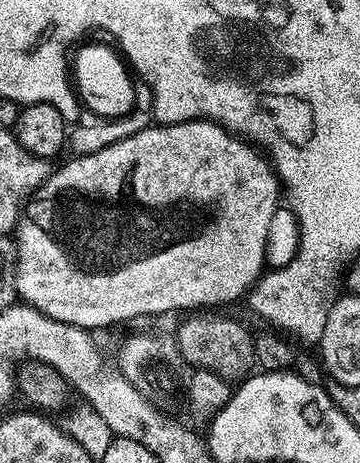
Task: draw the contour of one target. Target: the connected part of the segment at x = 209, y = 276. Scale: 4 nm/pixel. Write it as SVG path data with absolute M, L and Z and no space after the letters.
M200 119L198 121L181 121L178 125L164 125L159 123L154 127L141 130L140 133L129 135L125 139L121 139L117 143L113 143L109 147L97 151L93 155L85 155L84 157L75 155L70 159L72 161L65 162L60 169L58 166L52 172L51 176L47 178L47 182L32 195L31 200L23 206L23 211L19 218L17 226L17 240L19 243L17 294L26 304L32 305L34 309L41 311L45 315L49 315L49 319L57 319L61 323L69 323L79 329L96 331L95 329L103 329L106 325L119 325L122 321L131 321L134 317L151 317L154 313L171 313L174 309L199 311L202 310L199 309L202 305L227 305L230 301L237 300L238 297L246 298L250 294L255 282L259 280L265 269L265 266L263 266L263 256L267 253L267 236L271 233L271 224L275 221L275 212L279 209L279 193L281 197L279 174L275 172L270 160L252 142L224 129L221 125L216 125L213 121Z

